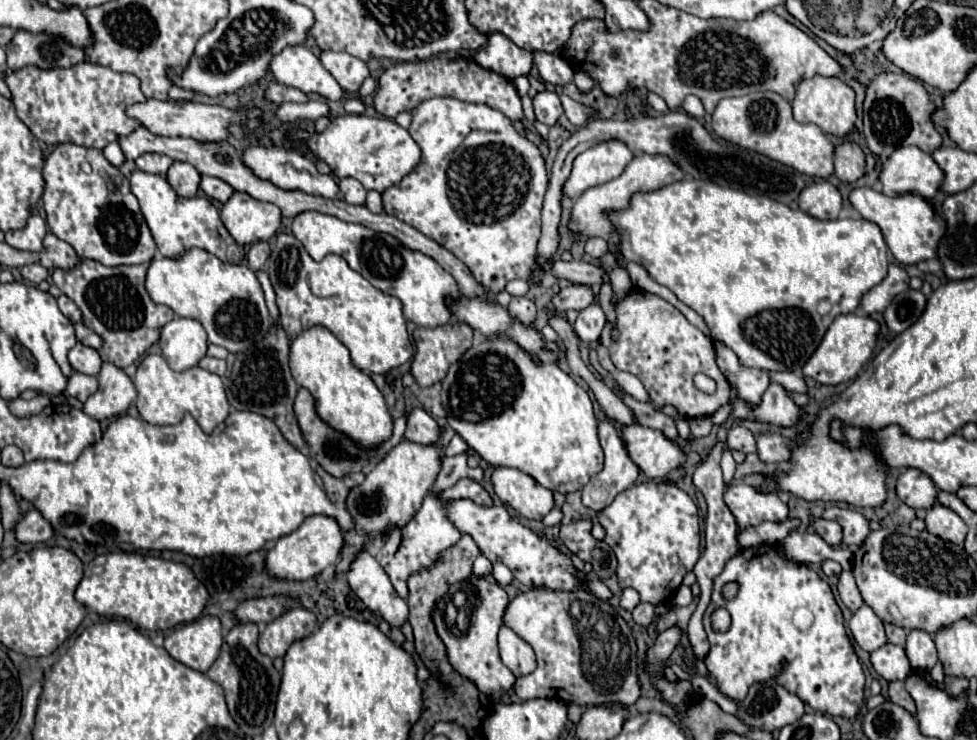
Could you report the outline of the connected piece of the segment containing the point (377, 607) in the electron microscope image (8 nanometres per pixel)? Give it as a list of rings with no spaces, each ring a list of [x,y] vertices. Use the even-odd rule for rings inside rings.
[[[366,549],[356,557],[346,577],[352,591],[370,611],[382,615],[382,619],[394,627],[402,627],[406,623],[406,601],[394,591],[386,571]]]

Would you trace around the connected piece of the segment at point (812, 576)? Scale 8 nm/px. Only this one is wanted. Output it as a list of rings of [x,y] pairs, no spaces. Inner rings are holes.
[[[763,544],[746,555],[739,552],[726,563],[724,571],[714,579],[712,601],[704,613],[704,627],[710,645],[714,645],[704,659],[706,667],[716,679],[718,689],[730,699],[742,701],[752,683],[776,677],[786,691],[798,695],[816,711],[840,715],[850,721],[862,711],[866,677],[846,635],[840,607],[828,583],[810,567],[784,559],[776,546]],[[728,581],[740,583],[734,601],[724,601],[720,595]],[[720,607],[728,609],[732,617],[724,633],[714,631],[710,619]],[[796,611],[800,611],[798,625],[794,621]],[[808,615],[810,619],[814,617],[814,621],[808,631],[802,631],[800,627]],[[782,659],[786,659],[788,665],[778,673]]]

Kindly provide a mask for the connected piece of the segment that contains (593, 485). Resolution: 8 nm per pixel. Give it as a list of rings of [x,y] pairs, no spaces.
[[[610,419],[600,421],[598,439],[606,455],[604,469],[582,487],[582,505],[594,509],[596,513],[608,507],[620,491],[624,491],[636,481],[640,473],[638,467],[628,457],[626,447],[618,433],[620,431],[614,427]]]

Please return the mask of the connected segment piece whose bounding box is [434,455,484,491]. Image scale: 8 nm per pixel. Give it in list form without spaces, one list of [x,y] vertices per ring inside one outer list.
[[[442,455],[440,459],[442,459],[442,467],[436,477],[434,491],[452,487],[462,477],[468,477],[474,481],[482,481],[482,477],[484,477],[484,469],[482,467],[468,467],[468,463],[464,461],[464,455],[454,455],[454,457]]]

